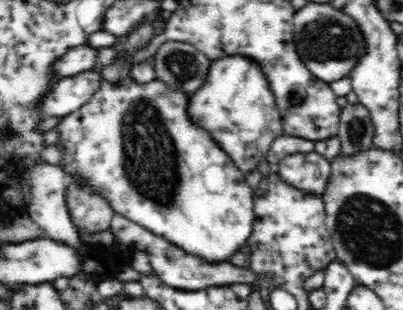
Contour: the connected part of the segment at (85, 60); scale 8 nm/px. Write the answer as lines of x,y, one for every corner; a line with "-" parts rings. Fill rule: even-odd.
87,44
71,48
66,54
63,54
60,60
55,62
53,72
61,79
80,74
84,70
93,70
99,67
97,54
98,49

